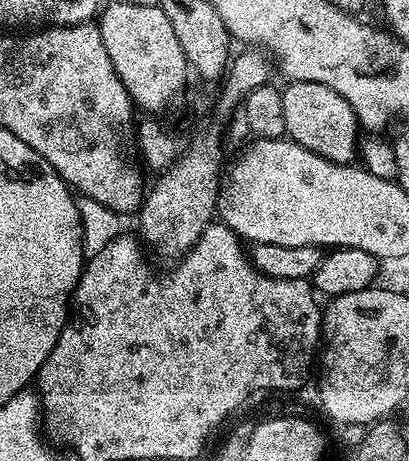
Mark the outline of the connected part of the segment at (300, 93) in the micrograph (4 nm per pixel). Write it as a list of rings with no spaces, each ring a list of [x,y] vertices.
[[[289,82],[281,88],[285,136],[336,164],[353,164],[359,156],[359,125],[355,110],[331,86],[319,82]]]

